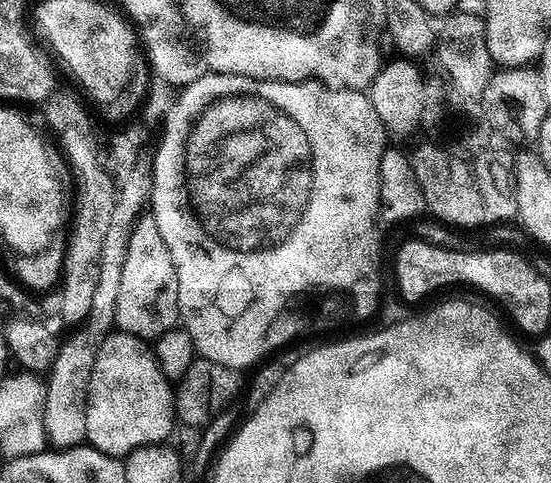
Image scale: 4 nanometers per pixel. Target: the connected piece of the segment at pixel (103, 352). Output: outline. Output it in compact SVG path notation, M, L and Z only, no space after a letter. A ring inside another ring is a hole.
M107 337L96 353L90 370L90 384L86 389L86 443L100 453L121 456L135 451L138 446L153 447L163 442L162 435L170 431L172 423L172 383L163 379L153 354L133 337Z

